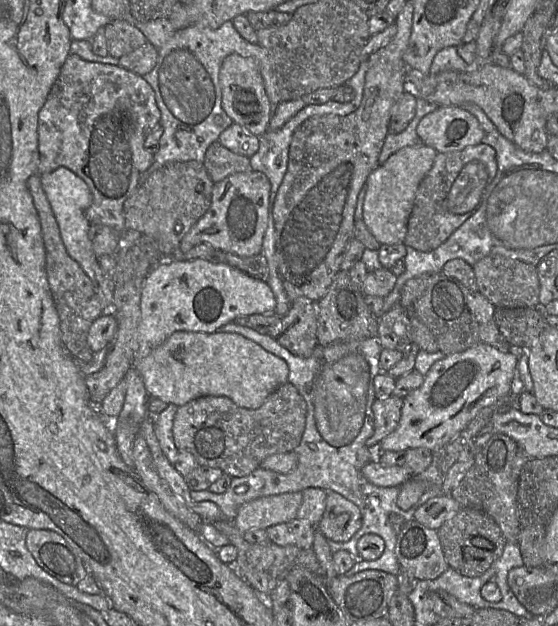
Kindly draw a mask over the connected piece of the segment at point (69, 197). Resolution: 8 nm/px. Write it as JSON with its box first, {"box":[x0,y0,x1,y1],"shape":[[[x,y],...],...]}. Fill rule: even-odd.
{"box":[40,167,113,311],"shape":[[[59,167],[52,172],[40,175],[42,188],[51,206],[60,236],[68,254],[79,263],[92,281],[93,287],[105,305],[105,311],[112,307],[113,284],[103,276],[99,259],[95,255],[89,237],[90,223],[85,217],[85,211],[92,202],[92,194],[85,181],[66,167]]]}

